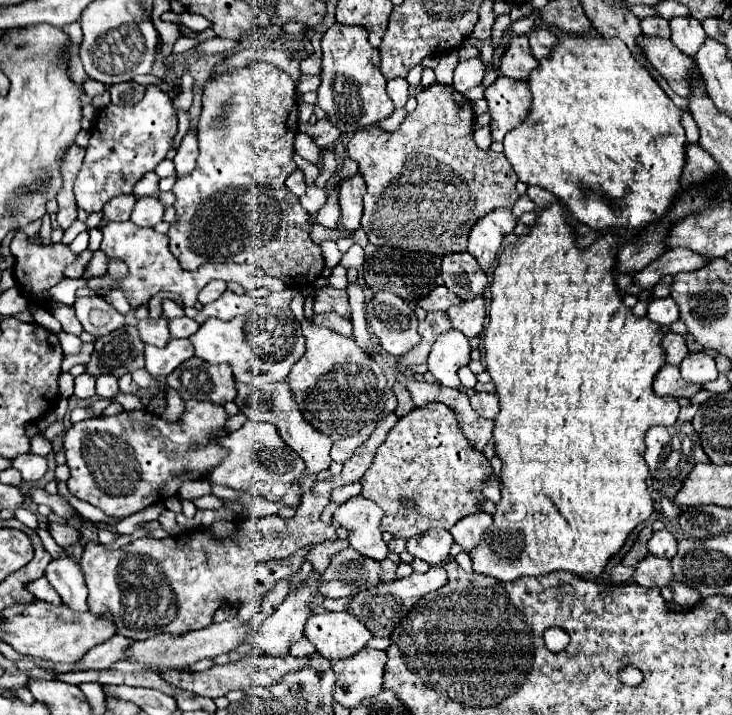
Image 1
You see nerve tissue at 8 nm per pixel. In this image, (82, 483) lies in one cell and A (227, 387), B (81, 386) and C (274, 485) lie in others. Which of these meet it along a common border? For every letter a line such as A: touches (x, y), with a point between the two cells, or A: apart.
A: touches (204, 401)
B: apart
C: touches (220, 460)

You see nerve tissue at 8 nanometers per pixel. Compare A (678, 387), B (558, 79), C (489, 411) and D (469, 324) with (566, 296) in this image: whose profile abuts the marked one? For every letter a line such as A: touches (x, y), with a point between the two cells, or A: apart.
A: touches (653, 389)
B: touches (609, 230)
C: touches (499, 405)
D: touches (485, 321)

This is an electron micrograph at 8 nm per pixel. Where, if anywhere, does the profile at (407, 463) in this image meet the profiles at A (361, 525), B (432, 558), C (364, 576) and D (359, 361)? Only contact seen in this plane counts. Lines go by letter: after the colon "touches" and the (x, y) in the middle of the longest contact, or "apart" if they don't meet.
A: touches (377, 506)
B: touches (428, 530)
C: apart
D: apart

